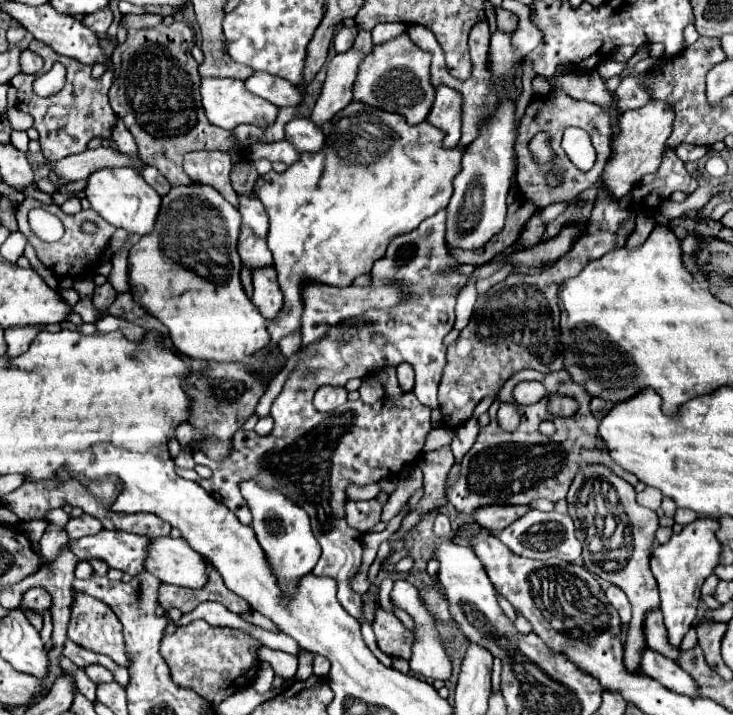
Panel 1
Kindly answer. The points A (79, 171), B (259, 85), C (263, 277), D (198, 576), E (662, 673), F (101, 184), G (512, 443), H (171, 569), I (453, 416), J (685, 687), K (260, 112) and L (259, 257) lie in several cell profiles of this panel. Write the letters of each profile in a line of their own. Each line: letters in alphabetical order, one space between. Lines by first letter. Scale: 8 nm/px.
A
B
C
D H
E J
F
G
I
K
L

